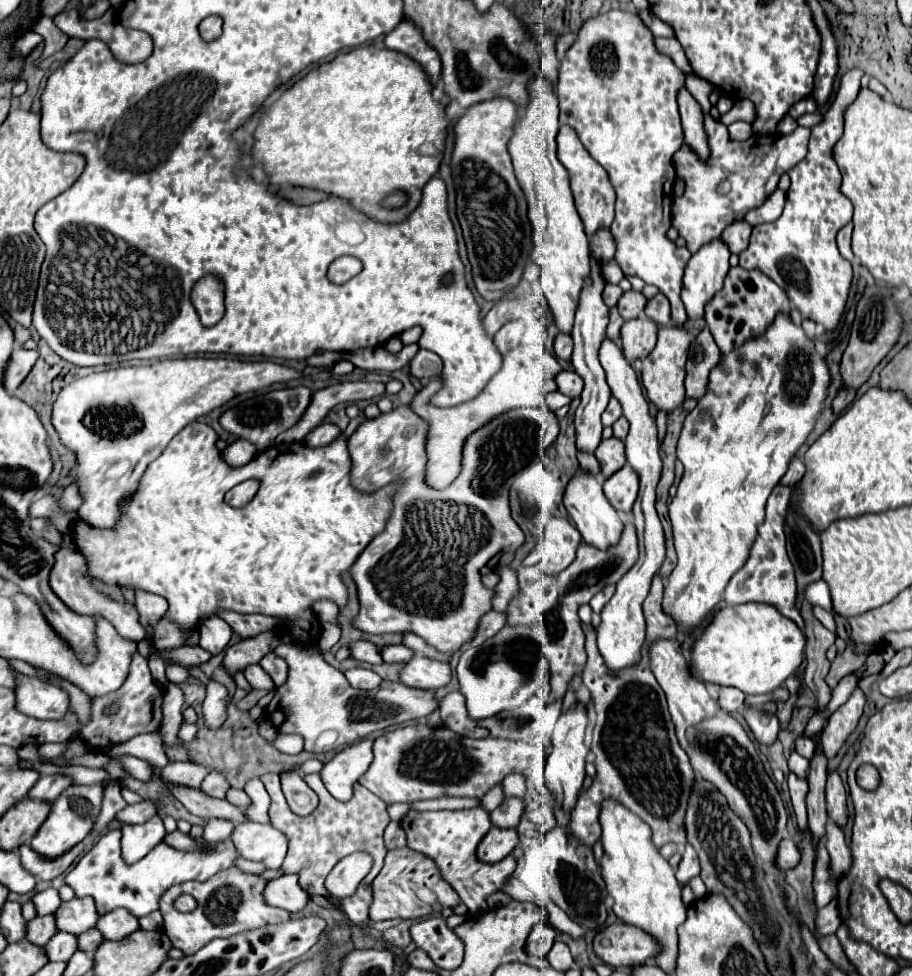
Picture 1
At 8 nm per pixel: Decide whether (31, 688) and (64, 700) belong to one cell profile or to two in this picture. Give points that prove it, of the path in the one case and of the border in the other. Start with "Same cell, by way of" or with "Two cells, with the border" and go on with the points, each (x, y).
Same cell, by way of (48, 696)

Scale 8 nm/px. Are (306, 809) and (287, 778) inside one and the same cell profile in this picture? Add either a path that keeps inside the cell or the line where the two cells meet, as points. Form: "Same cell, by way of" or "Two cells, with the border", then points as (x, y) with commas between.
Same cell, by way of (296, 807)

